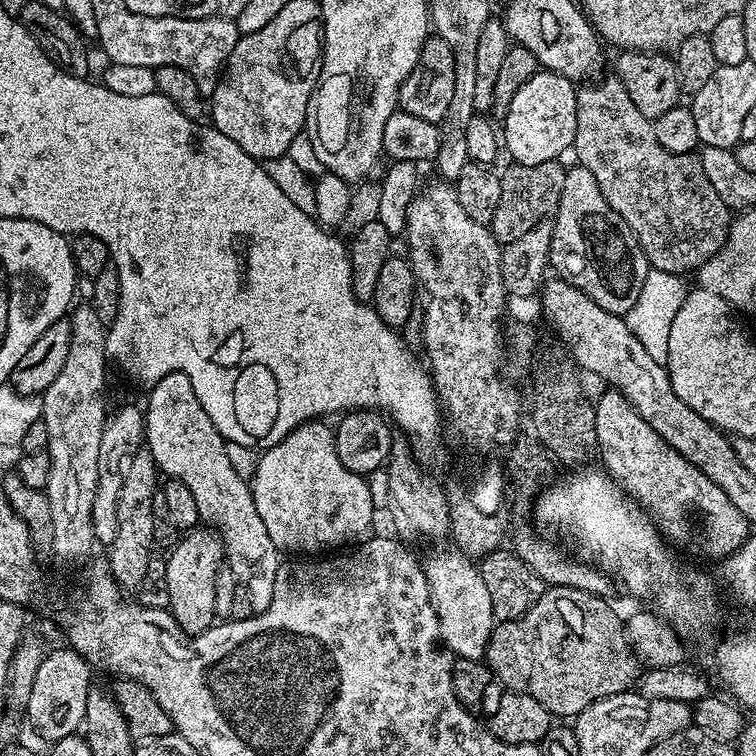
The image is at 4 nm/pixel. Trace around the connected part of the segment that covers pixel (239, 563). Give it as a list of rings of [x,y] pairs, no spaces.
[[[166,374],[166,378],[151,385],[149,392],[152,393],[148,396],[148,408],[146,407],[144,412],[146,450],[165,477],[182,482],[182,486],[187,486],[190,494],[194,494],[194,502],[198,506],[201,521],[215,529],[220,541],[224,543],[226,567],[235,574],[237,585],[245,588],[250,594],[253,613],[264,612],[266,606],[270,606],[270,598],[274,598],[274,582],[278,578],[282,553],[274,546],[274,542],[270,542],[270,534],[266,534],[266,525],[263,524],[262,518],[258,518],[258,506],[254,506],[249,481],[238,478],[234,466],[230,466],[224,445],[225,439],[214,426],[214,422],[210,422],[210,414],[202,410],[202,402],[198,402],[198,394],[194,394],[194,386],[190,386],[190,378],[186,378],[186,374]]]

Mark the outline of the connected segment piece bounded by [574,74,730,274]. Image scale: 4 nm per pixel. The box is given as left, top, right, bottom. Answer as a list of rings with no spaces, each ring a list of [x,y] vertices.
[[[619,76],[599,80],[585,83],[576,93],[574,153],[579,167],[594,174],[602,198],[630,226],[651,267],[695,273],[728,237],[730,209],[710,186],[699,155],[674,154],[654,138],[652,120],[630,102]]]

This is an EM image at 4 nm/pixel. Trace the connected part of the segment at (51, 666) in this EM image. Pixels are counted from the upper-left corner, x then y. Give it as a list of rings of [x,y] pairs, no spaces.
[[[63,646],[64,648],[56,648],[47,653],[42,662],[42,666],[38,666],[38,674],[34,674],[34,686],[30,690],[30,698],[26,705],[28,711],[28,720],[32,723],[32,728],[47,742],[55,742],[73,735],[83,725],[84,715],[86,714],[86,698],[88,697],[89,688],[93,687],[92,680],[93,669],[87,660],[71,646]]]

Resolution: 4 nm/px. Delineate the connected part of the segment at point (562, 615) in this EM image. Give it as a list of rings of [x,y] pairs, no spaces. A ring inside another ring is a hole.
[[[570,586],[545,587],[542,598],[538,598],[538,602],[534,602],[534,606],[530,606],[530,610],[526,610],[526,614],[522,614],[516,620],[499,621],[493,627],[492,637],[486,649],[486,663],[492,669],[493,677],[499,683],[501,680],[504,683],[503,687],[507,691],[517,692],[518,694],[530,694],[530,698],[542,702],[542,706],[546,706],[546,710],[556,718],[575,718],[582,710],[586,710],[586,706],[590,706],[594,702],[598,702],[607,696],[613,696],[619,692],[629,691],[638,680],[638,671],[636,672],[638,659],[628,643],[628,637],[625,635],[625,625],[622,623],[621,617],[616,617],[615,610],[606,601],[608,600],[603,595],[588,593],[586,590],[574,589]]]

